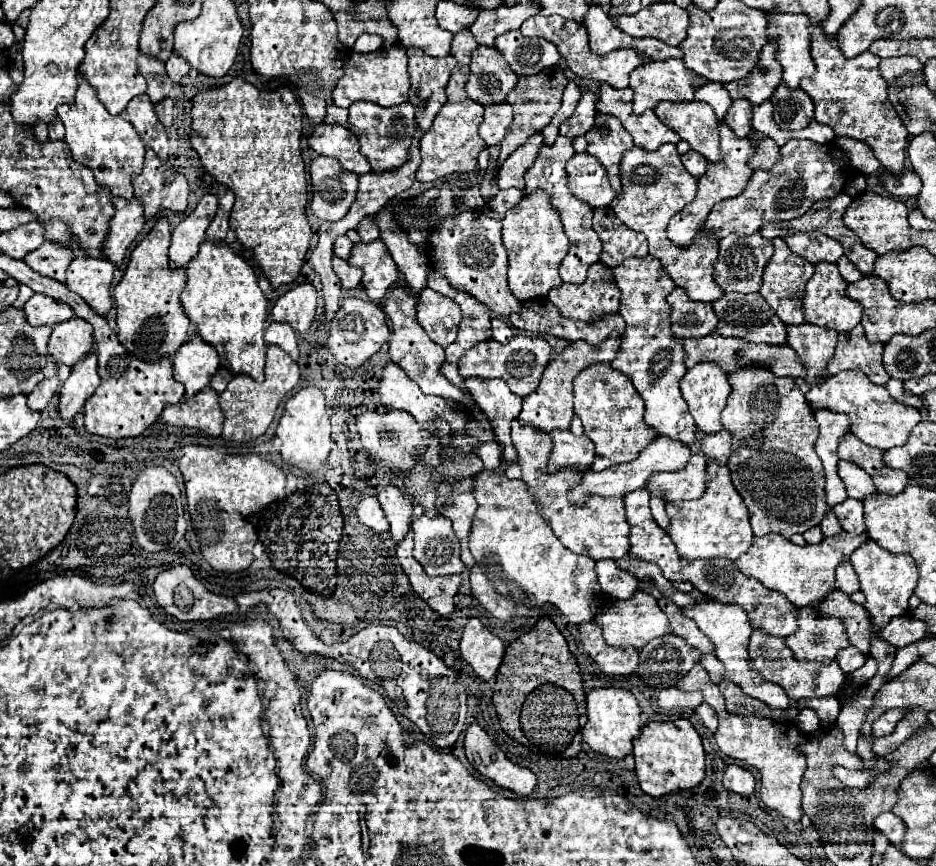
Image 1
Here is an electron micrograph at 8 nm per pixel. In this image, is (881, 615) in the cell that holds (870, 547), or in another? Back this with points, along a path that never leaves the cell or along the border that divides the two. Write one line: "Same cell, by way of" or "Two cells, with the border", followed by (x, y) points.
Same cell, by way of (876, 583), (877, 612)

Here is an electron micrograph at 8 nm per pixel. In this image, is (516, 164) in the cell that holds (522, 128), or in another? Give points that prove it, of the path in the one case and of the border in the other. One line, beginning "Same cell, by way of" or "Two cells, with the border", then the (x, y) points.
Two cells, with the border (498, 168), (503, 165), (516, 148), (524, 145), (524, 142), (527, 142), (527, 139), (532, 137), (532, 134), (541, 132)

